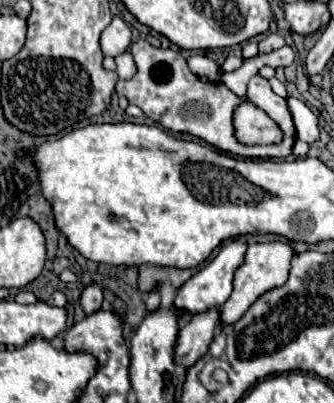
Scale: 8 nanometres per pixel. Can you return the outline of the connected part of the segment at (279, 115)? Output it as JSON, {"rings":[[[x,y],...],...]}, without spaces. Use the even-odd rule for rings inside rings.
{"rings":[[[138,40],[130,46],[134,62],[138,66],[138,72],[130,80],[118,80],[116,92],[118,96],[126,96],[130,104],[136,104],[144,110],[148,118],[162,124],[166,130],[172,132],[184,132],[192,134],[196,138],[202,138],[204,142],[216,146],[222,152],[242,156],[242,158],[286,158],[292,154],[292,144],[296,138],[294,124],[290,110],[286,106],[286,98],[280,98],[272,92],[270,84],[262,76],[254,76],[248,84],[248,100],[262,108],[274,122],[282,128],[284,140],[274,146],[242,146],[234,138],[234,126],[232,126],[232,114],[238,106],[238,98],[220,82],[202,82],[196,74],[192,74],[186,66],[184,56],[178,50],[162,50],[154,48],[146,40]]]}

